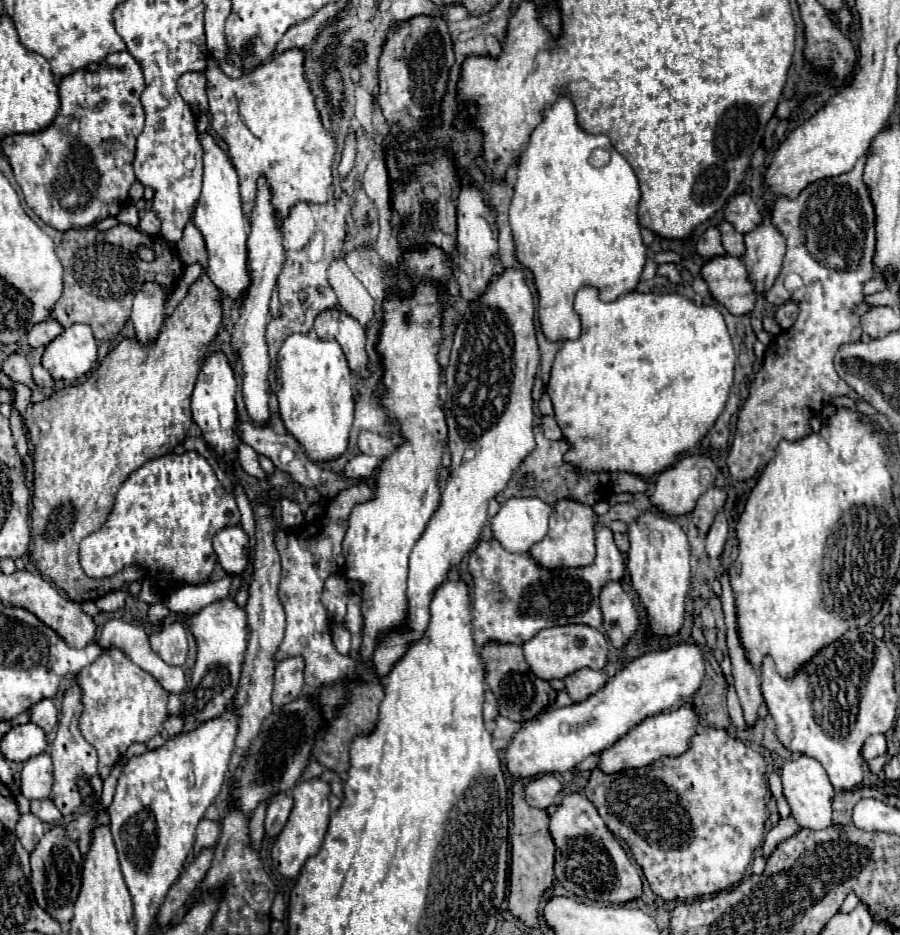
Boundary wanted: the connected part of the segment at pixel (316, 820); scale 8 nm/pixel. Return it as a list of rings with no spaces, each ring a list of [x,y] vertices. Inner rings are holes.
[[[320,779],[300,781],[294,787],[294,807],[290,813],[288,823],[284,825],[282,833],[276,837],[272,845],[272,863],[276,865],[276,871],[288,879],[296,879],[306,859],[310,859],[314,853],[318,853],[322,839],[328,829],[328,817],[330,817],[330,805],[328,805],[328,783]]]

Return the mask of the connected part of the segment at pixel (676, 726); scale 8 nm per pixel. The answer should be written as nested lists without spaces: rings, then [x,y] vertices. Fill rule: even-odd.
[[[682,703],[678,709],[674,707],[666,713],[658,713],[654,717],[648,717],[638,727],[634,727],[626,737],[616,741],[610,749],[602,751],[600,753],[602,761],[598,767],[604,773],[616,773],[622,769],[646,767],[654,761],[658,761],[658,757],[680,757],[682,753],[686,753],[686,749],[690,749],[690,741],[692,741],[698,725],[700,725],[700,717],[698,717],[698,711],[692,703]]]

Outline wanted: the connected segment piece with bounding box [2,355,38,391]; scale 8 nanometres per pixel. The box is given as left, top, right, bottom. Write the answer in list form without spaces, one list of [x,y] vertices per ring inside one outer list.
[[[10,355],[6,361],[4,361],[4,367],[2,371],[12,377],[12,381],[16,383],[24,383],[26,387],[30,387],[32,391],[36,391],[36,383],[34,383],[34,377],[32,377],[32,369],[28,365],[28,361],[22,357],[22,355]]]

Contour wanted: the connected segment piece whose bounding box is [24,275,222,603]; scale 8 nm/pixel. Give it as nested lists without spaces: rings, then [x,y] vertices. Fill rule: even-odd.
[[[206,275],[194,283],[176,307],[174,315],[164,319],[164,329],[158,339],[142,347],[136,339],[122,339],[118,347],[108,353],[100,367],[86,379],[82,385],[64,387],[44,399],[42,403],[30,403],[26,407],[24,419],[28,427],[28,437],[34,445],[34,497],[32,497],[32,551],[30,561],[38,567],[42,577],[48,577],[58,589],[62,589],[68,599],[84,603],[96,601],[110,591],[118,591],[128,583],[140,581],[144,575],[138,567],[126,567],[120,571],[120,577],[90,579],[78,563],[78,543],[90,533],[98,531],[114,503],[118,487],[128,475],[140,469],[146,461],[164,457],[174,451],[186,437],[186,431],[192,423],[190,397],[204,357],[202,347],[208,345],[222,323],[220,291],[210,283]]]

